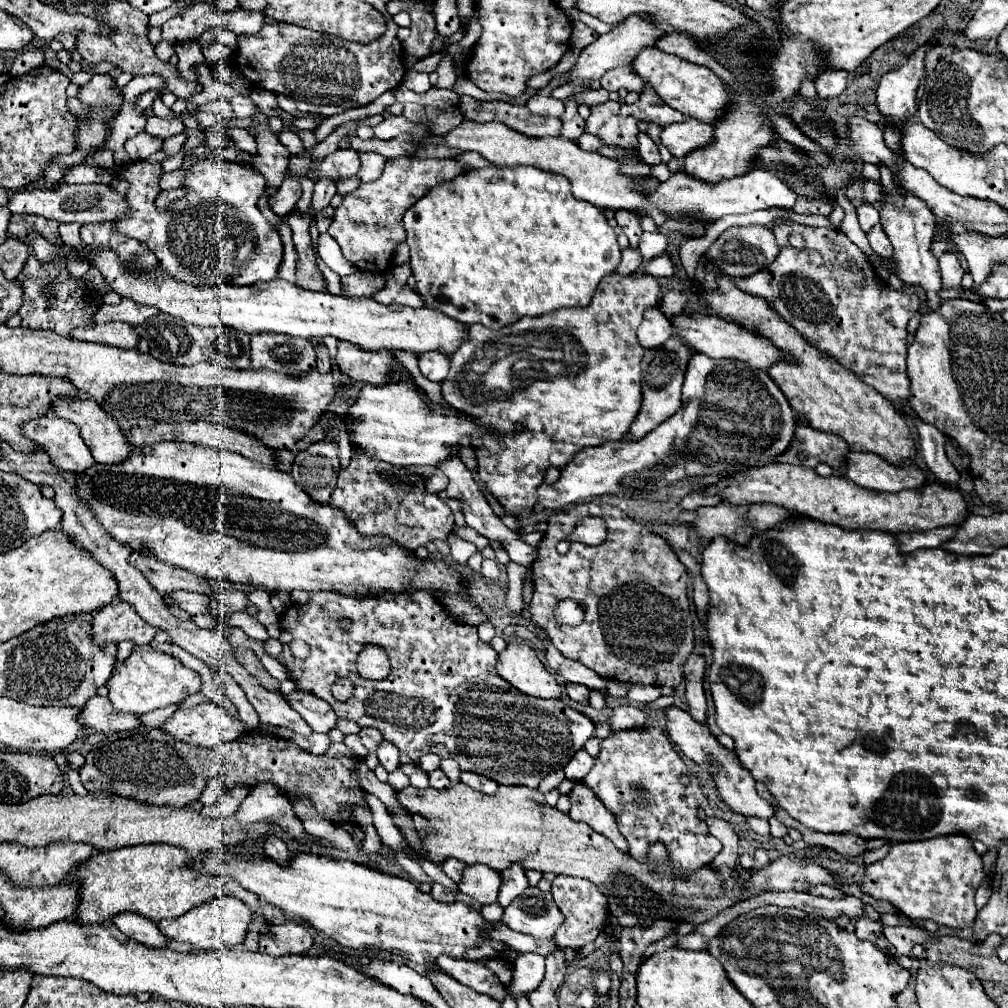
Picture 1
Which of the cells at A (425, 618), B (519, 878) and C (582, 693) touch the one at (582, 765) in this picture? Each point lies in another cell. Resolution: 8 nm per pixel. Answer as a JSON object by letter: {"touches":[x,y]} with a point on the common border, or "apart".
{"A":{"touches":[571,756]},"B":"apart","C":"apart"}

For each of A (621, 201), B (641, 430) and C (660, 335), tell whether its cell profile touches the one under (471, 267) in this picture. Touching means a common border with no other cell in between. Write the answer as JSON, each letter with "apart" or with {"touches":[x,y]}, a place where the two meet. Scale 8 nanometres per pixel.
{"A":{"touches":[553,173]},"B":"apart","C":"apart"}

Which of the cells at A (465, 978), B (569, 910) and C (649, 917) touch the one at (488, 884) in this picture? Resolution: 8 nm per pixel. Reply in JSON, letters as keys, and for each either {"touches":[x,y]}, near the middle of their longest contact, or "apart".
{"A":"apart","B":"apart","C":{"touches":[485,864]}}

